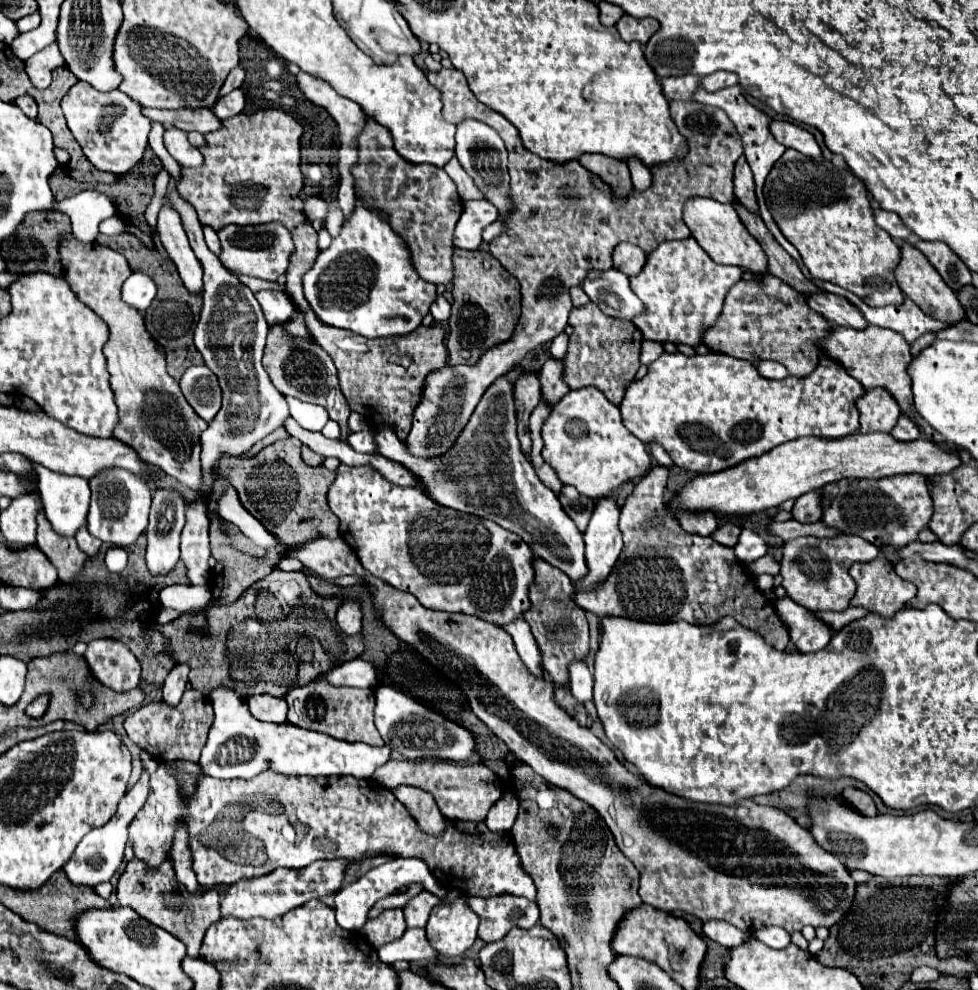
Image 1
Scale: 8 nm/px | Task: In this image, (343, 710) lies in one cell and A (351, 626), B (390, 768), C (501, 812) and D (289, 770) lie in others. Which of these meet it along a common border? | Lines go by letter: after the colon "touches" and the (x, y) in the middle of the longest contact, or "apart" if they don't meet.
A: apart
B: apart
C: apart
D: touches (333, 736)

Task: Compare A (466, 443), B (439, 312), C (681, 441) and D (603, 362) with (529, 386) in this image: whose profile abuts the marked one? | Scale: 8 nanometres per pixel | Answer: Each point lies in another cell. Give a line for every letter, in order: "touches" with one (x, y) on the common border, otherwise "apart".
A: touches (517, 421)
B: apart
C: apart
D: apart

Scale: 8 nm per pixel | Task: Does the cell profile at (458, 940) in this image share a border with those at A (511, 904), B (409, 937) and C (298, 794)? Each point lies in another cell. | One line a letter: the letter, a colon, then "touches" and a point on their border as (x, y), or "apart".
A: touches (473, 912)
B: touches (430, 944)
C: touches (456, 890)

